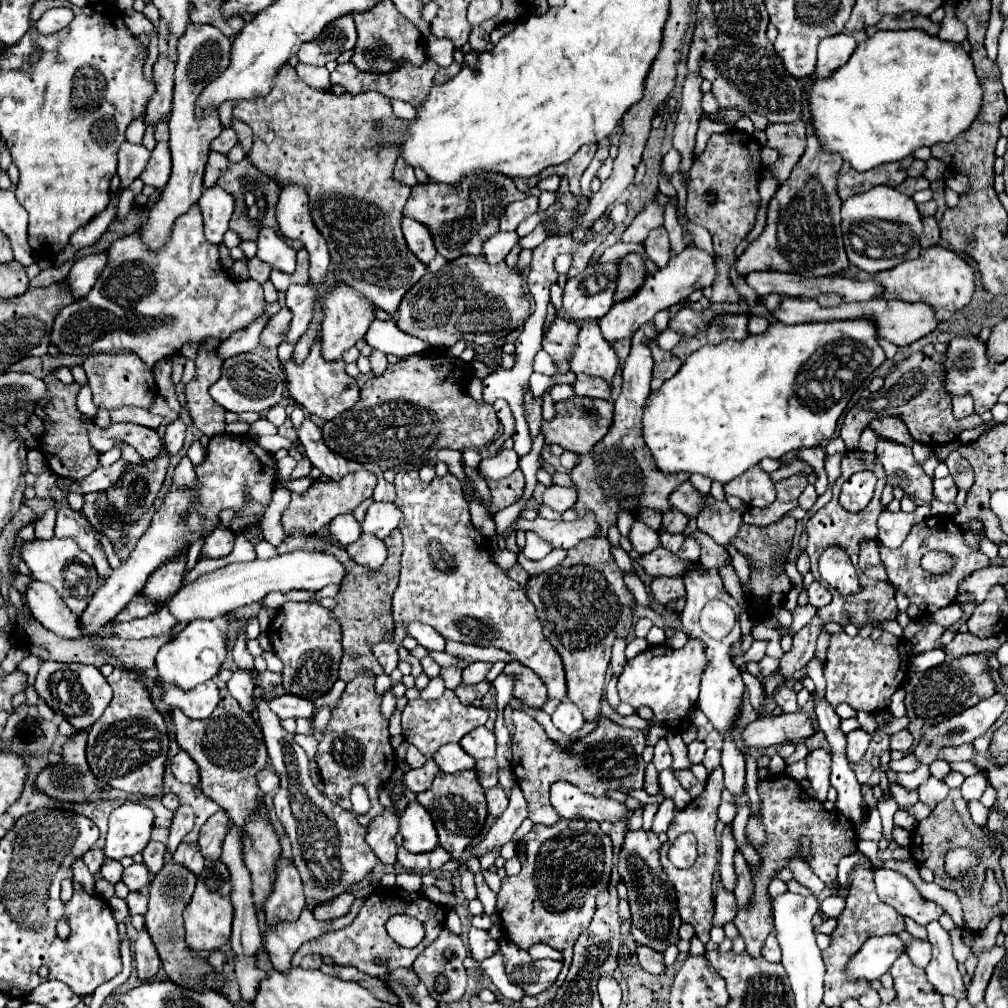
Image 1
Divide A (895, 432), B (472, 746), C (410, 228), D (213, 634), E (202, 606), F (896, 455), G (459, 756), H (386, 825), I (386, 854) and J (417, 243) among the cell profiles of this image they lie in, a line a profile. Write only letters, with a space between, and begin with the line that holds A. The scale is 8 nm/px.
A
B
C J
D
E
F
G
H I

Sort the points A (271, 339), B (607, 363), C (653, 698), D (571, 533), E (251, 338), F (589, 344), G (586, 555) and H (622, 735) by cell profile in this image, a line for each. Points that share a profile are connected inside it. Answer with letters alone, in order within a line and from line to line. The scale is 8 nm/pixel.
A
B F
C
D
E
G
H

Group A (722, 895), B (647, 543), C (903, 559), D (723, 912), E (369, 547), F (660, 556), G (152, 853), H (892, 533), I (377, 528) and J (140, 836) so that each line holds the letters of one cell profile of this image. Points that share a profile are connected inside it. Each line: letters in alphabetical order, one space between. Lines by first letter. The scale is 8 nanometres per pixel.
A D
B
C
E
F
G
H
I
J

